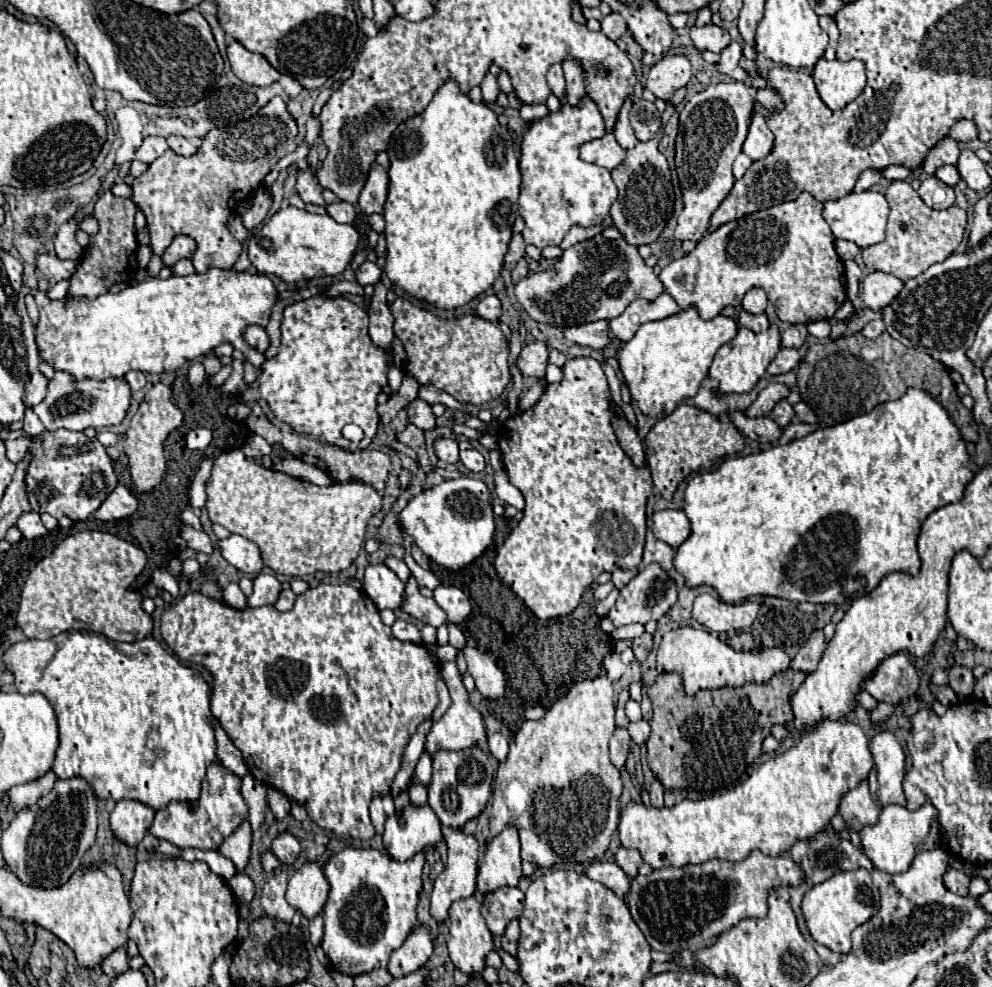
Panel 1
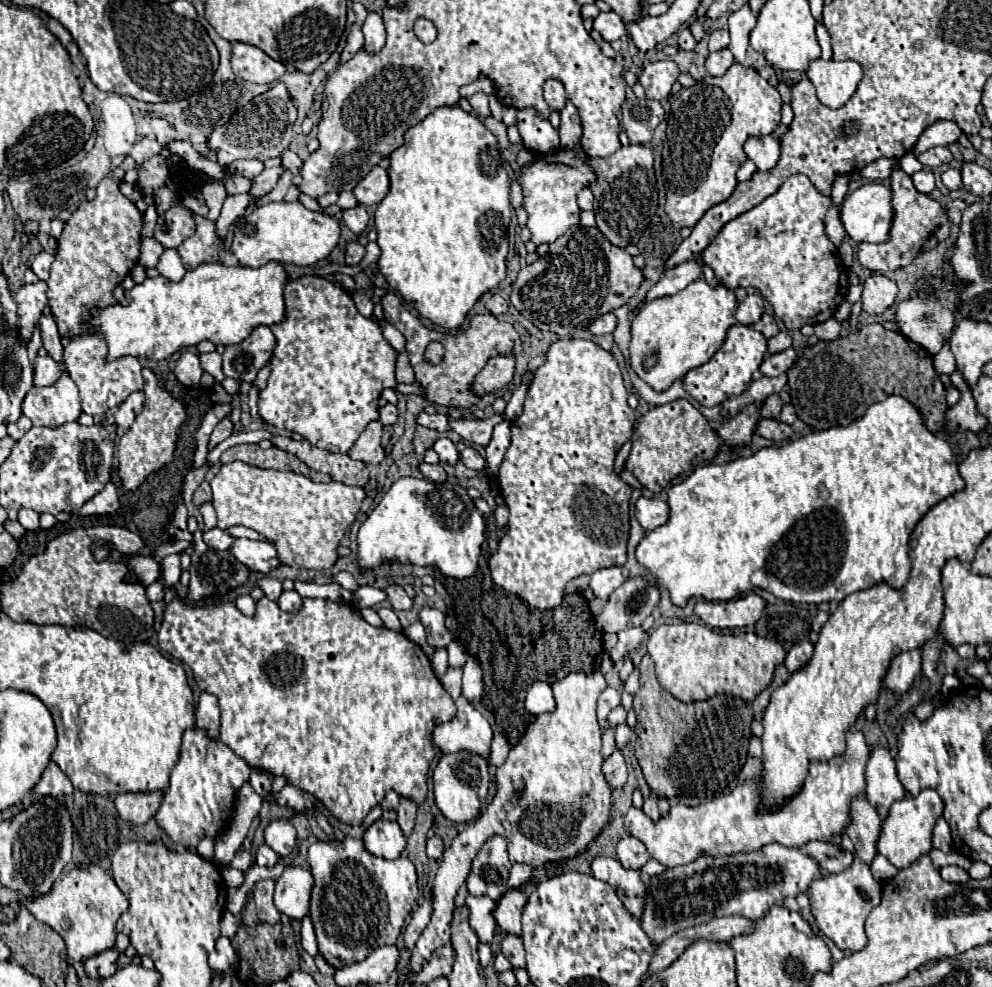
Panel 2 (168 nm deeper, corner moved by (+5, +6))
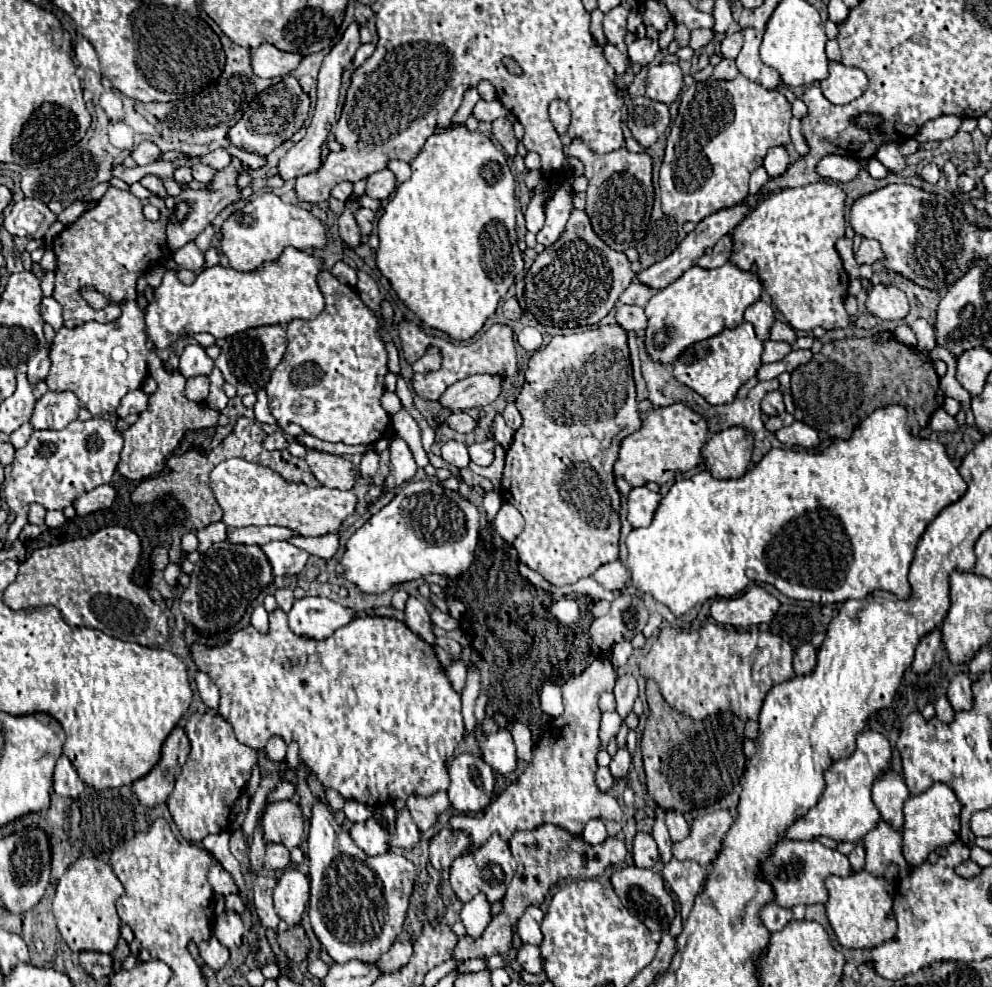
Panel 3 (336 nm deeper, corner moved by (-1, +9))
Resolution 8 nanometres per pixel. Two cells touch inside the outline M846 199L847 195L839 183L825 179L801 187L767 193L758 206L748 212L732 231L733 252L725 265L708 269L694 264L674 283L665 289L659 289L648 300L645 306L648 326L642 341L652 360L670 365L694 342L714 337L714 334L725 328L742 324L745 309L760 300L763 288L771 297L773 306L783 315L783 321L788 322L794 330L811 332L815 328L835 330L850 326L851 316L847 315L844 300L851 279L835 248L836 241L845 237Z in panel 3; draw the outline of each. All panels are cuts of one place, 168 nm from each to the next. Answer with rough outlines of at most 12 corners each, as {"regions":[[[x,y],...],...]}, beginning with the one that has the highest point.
{"regions":[[[767,193],[732,231],[798,331],[846,329],[847,195]],[[694,264],[645,306],[642,339],[670,365],[742,324],[755,272]]]}

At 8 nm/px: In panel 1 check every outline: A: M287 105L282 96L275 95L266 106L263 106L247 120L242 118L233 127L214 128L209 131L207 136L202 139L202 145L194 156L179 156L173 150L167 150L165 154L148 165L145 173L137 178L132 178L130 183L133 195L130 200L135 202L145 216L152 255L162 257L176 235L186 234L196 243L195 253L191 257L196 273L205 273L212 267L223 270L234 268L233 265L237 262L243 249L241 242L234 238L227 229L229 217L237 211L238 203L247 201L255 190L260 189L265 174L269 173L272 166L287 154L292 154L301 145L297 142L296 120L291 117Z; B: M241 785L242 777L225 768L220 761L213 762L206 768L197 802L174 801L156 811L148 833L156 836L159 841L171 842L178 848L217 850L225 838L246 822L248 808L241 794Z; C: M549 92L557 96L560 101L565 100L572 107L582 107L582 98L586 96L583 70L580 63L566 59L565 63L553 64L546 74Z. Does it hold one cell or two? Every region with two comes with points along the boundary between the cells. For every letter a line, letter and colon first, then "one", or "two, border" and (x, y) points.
A: one
B: one
C: two, border (562, 63), (561, 66), (565, 80), (564, 99)

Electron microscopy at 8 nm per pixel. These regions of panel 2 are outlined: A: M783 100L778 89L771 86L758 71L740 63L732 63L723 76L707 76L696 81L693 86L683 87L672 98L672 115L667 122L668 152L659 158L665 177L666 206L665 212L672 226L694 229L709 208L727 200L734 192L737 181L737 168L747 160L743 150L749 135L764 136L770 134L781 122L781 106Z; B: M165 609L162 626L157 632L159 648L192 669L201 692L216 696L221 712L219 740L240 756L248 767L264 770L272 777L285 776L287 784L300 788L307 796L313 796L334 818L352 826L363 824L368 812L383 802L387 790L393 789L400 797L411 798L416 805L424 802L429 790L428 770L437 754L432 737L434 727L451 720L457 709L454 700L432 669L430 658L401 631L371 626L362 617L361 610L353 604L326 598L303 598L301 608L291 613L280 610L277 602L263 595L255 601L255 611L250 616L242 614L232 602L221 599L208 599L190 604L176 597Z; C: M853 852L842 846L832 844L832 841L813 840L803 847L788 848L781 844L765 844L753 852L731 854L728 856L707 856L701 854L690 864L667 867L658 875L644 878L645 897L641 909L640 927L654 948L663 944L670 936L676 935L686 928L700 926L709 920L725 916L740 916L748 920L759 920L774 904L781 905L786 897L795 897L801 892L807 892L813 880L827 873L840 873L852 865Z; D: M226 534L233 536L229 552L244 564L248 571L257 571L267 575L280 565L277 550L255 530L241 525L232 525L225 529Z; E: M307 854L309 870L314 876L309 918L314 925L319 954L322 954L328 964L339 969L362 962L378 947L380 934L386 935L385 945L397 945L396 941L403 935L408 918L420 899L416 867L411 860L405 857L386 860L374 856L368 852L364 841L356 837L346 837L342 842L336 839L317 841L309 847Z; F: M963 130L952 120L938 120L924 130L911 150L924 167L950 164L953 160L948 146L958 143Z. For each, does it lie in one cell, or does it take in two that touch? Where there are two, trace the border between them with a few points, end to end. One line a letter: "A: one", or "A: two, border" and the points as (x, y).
A: one
B: one
C: two, border (803, 847), (802, 849), (817, 864), (823, 874)
D: two, border (234, 538), (243, 536), (265, 540)
E: one
F: two, border (947, 147), (945, 145), (930, 147), (917, 157)

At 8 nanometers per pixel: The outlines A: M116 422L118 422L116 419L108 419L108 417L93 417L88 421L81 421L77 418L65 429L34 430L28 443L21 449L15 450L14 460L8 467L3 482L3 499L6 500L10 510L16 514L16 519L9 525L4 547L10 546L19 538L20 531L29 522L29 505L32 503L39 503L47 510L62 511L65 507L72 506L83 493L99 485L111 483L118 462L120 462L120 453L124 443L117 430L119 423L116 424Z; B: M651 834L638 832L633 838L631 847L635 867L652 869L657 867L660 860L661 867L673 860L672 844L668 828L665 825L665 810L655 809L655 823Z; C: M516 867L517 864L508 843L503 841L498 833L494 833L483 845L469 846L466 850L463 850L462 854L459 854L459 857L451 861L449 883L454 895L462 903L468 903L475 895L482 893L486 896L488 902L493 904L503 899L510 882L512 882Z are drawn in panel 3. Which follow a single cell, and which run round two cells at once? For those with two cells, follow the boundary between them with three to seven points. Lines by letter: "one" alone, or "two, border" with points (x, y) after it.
A: one
B: two, border (651, 834), (656, 843), (659, 859)
C: one

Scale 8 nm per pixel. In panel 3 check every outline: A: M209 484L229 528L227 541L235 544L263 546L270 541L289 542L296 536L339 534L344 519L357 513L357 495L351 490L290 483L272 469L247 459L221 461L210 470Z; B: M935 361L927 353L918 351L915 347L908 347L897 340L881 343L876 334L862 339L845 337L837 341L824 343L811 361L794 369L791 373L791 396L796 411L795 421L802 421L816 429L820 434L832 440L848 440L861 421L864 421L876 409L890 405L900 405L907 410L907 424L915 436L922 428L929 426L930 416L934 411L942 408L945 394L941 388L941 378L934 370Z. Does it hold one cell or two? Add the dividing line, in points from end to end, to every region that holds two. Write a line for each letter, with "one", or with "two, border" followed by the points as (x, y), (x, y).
A: two, border (229, 528), (249, 525), (280, 525), (293, 528), (299, 535)
B: one

